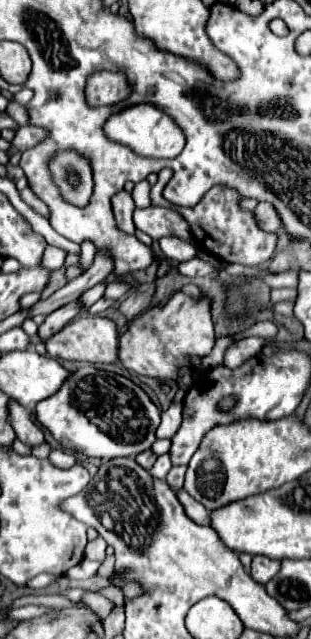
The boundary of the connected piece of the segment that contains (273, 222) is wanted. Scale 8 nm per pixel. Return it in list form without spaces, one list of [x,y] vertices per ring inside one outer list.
[[[259,202],[253,214],[255,214],[257,226],[261,226],[261,230],[265,230],[265,232],[275,232],[277,228],[281,228],[281,220],[279,220],[275,208],[269,206],[267,202]]]

